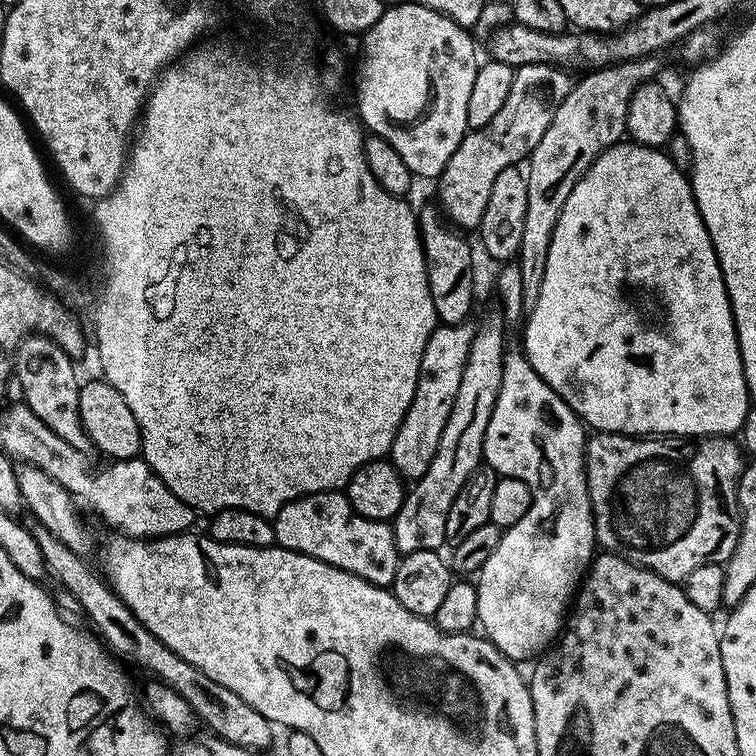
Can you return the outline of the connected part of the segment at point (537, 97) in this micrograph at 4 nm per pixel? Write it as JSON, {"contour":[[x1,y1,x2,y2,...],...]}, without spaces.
{"contour":[[527,64,515,69,510,94,506,94,506,102,502,102,498,114,494,114,486,126,465,132,458,150,454,150,450,162,446,162,438,177,438,207,457,229,479,229,482,214,486,214,486,202,490,202,494,178,498,178,502,170,517,167,532,155,534,146,538,146,542,134,546,134,546,126,550,126,550,118,554,118,554,110,558,110,562,98,570,94,574,80,568,75,555,64]]}

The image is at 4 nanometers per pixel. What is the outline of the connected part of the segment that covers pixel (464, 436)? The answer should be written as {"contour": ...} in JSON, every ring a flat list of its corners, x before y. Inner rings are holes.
{"contour":[[493,310,486,313,480,324,475,325,475,330,474,342,470,342,466,370,462,370,458,398,454,398,454,410,450,410,446,430,442,430,434,462,430,462,430,470,426,470,426,474,422,474,422,478,415,481,413,488,416,489,413,492,411,489,405,495,398,514,391,521,396,549,401,554,443,549,443,544,446,544,446,518,450,518,450,506,454,506,458,490,466,486,466,478,478,471,484,459,486,426,490,426,490,414,494,414,494,402,498,402,498,390,502,386,506,347,503,312]]}

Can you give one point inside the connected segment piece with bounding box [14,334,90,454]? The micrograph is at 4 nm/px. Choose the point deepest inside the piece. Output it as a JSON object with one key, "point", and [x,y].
{"point":[49,385]}

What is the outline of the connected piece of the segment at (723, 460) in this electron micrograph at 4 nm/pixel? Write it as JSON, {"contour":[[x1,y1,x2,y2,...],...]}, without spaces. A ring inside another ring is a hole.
{"contour":[[596,432,587,437,584,445,584,469,586,470,586,478,588,479,588,493,590,494,590,502,592,503,592,517,594,518,594,526,596,527,596,542,604,552,613,552,614,555,628,560,632,564,638,564,642,568,648,568,651,572,657,572,663,580,671,580,673,582,682,582,688,577,698,566,706,566,707,564,724,564,730,558,730,554,734,554,734,550,738,546,738,538,740,537,740,500,736,496,736,491,740,488,740,475,744,473,746,467,746,456,742,451,741,445,735,439,726,436,698,436,695,438,641,438,638,436,623,436,617,432]]}

